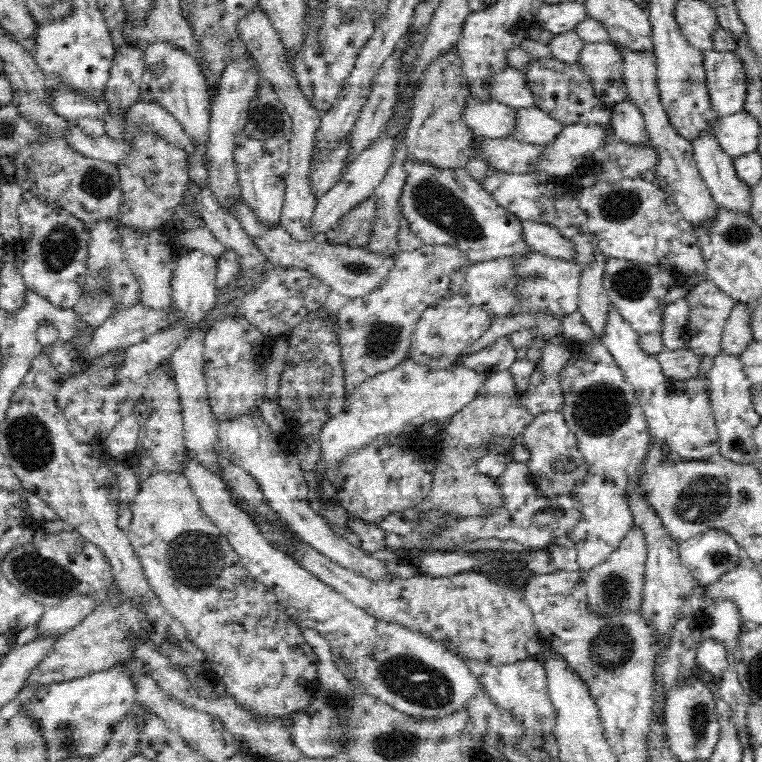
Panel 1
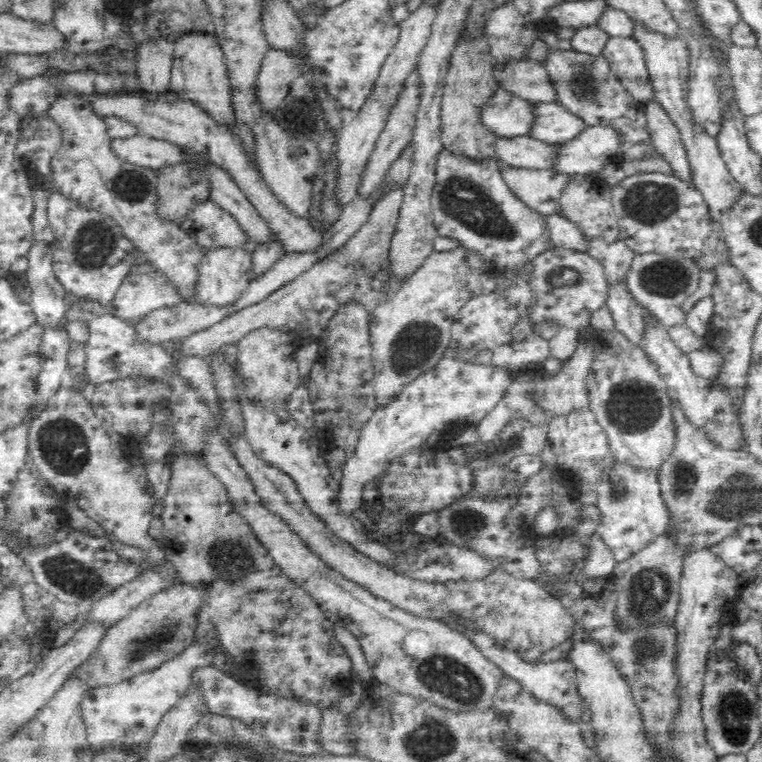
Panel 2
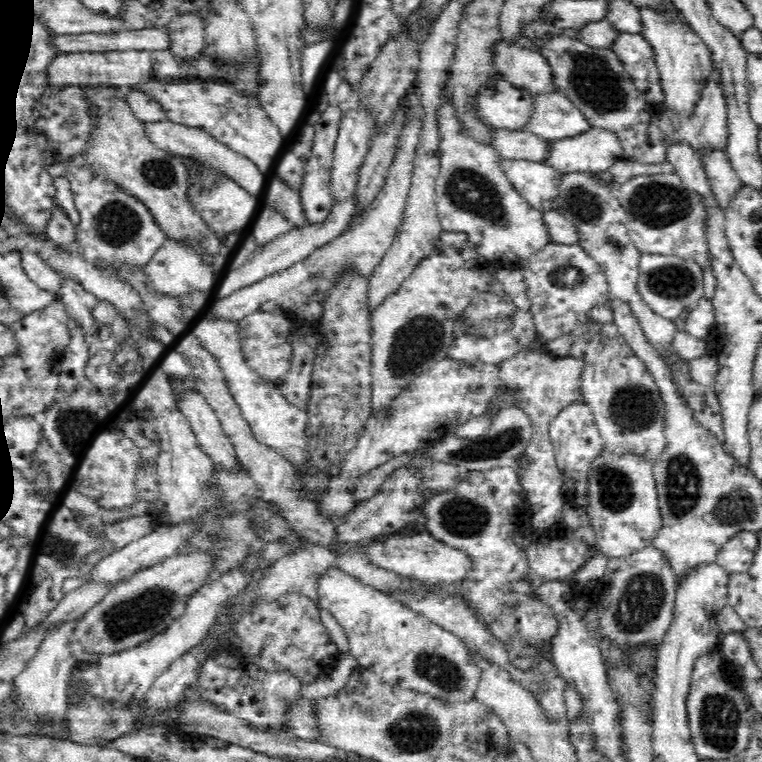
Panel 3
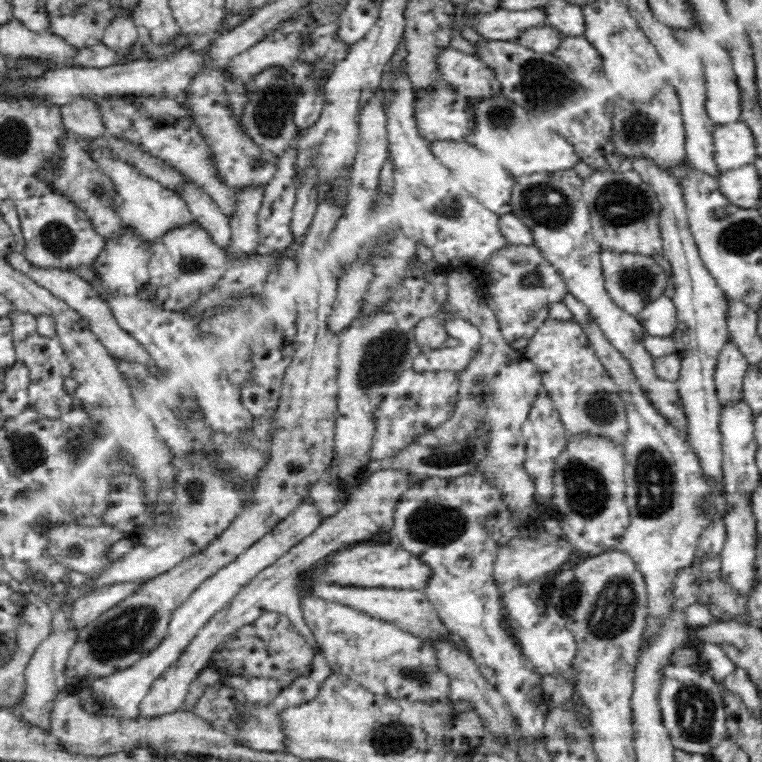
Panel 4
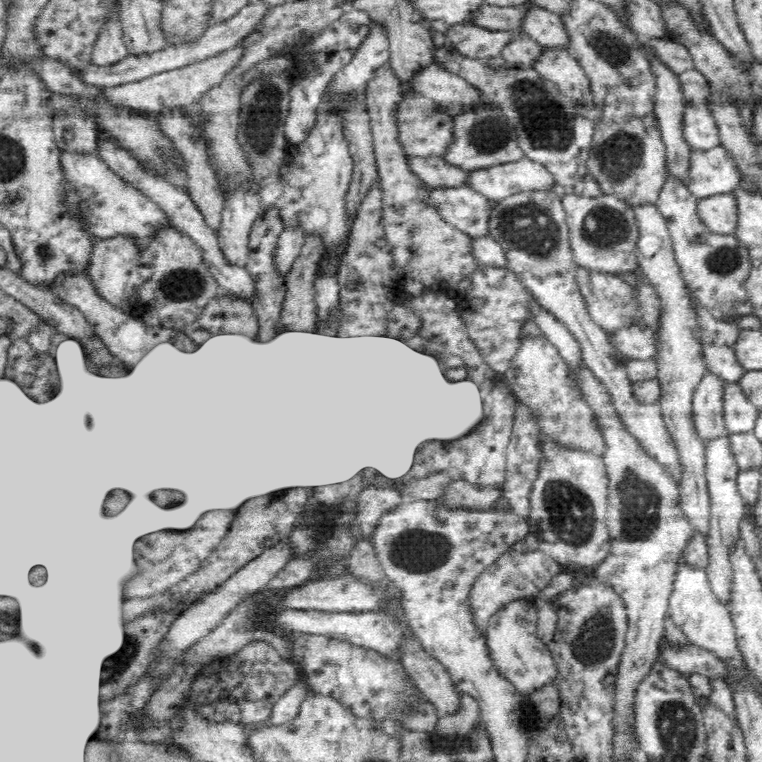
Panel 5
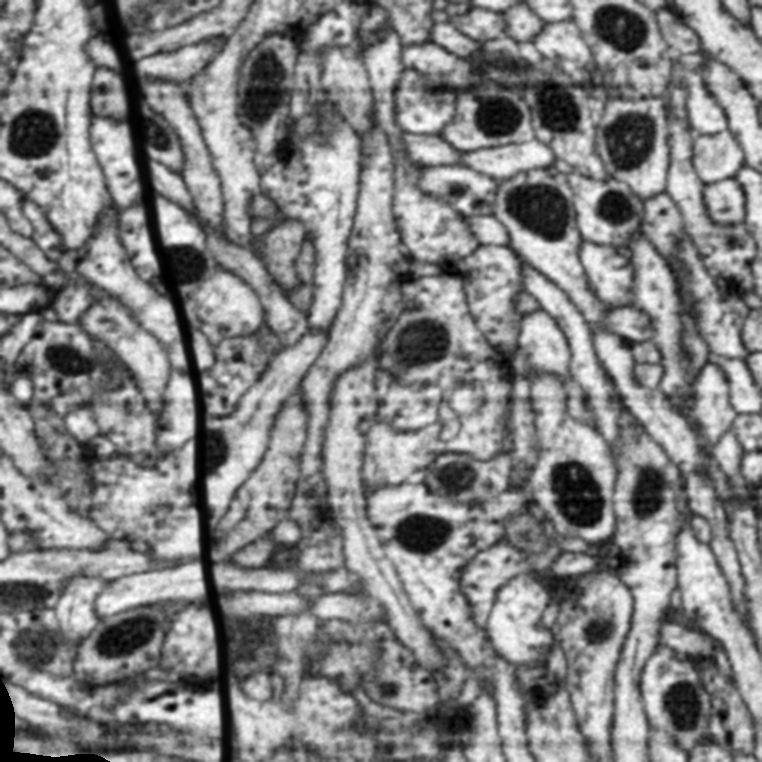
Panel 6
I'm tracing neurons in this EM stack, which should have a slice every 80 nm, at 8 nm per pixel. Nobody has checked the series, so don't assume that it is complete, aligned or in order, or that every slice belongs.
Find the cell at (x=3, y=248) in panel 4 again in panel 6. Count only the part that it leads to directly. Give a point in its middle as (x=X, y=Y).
(x=9, y=199)

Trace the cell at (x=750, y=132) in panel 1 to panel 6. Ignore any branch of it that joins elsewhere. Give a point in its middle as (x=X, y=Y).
(x=719, y=156)

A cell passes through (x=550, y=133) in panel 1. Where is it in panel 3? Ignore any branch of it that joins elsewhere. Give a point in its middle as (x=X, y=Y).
(x=556, y=118)

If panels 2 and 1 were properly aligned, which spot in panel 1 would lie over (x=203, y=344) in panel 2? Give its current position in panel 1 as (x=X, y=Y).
(x=170, y=343)

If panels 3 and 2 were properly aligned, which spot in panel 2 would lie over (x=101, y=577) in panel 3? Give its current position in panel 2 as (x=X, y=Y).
(x=117, y=604)

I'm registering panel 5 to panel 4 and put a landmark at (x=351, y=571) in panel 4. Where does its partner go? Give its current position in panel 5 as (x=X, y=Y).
(x=335, y=596)

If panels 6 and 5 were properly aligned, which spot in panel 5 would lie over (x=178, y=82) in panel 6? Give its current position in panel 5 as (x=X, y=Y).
(x=185, y=102)

